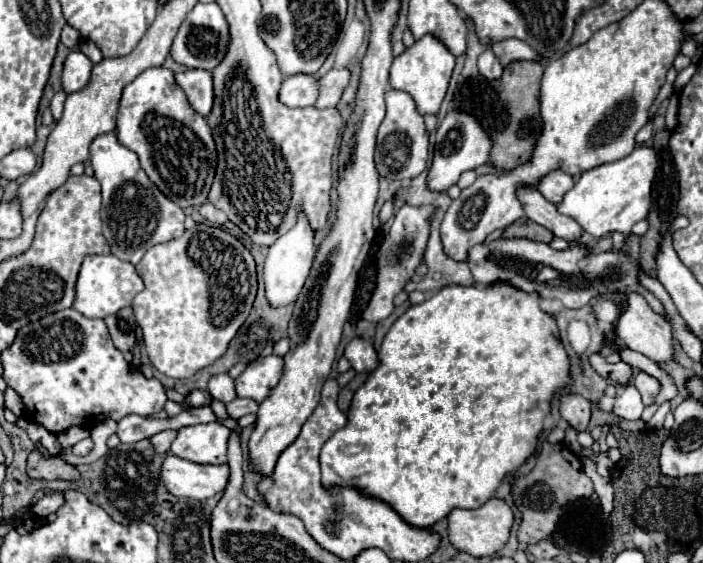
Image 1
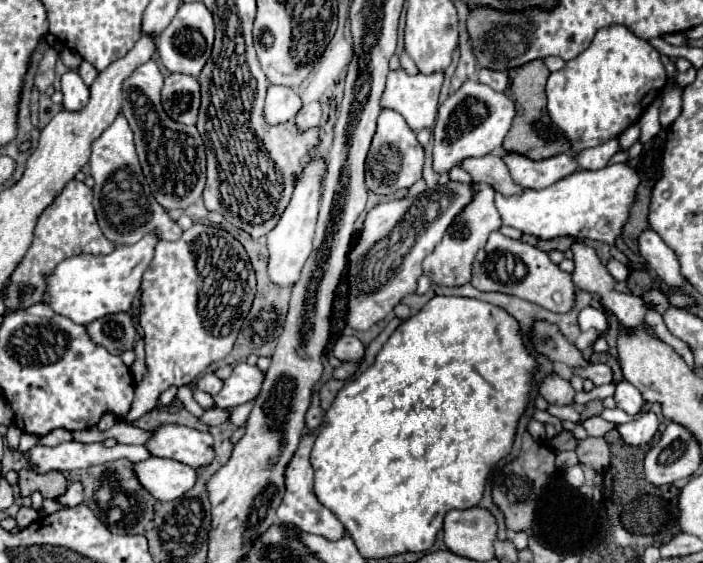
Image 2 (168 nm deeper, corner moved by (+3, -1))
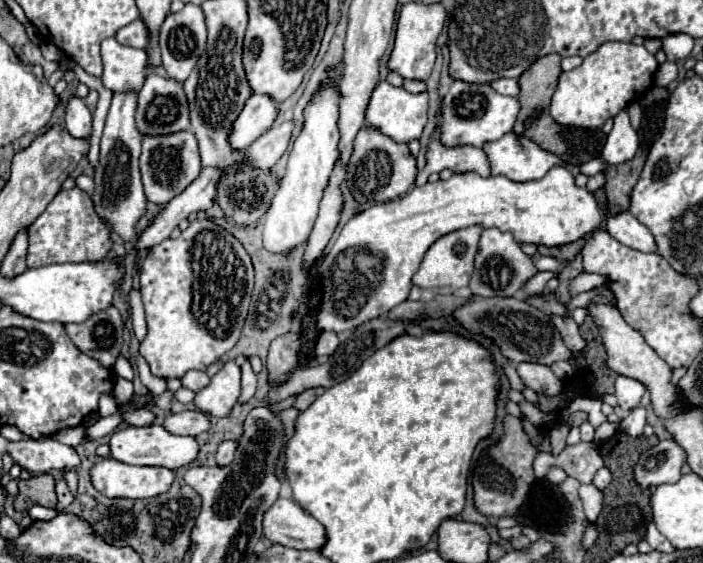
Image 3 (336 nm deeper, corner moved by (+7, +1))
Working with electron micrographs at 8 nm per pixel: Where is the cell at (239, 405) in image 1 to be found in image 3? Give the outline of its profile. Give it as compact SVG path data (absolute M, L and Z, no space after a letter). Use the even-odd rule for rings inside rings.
M199 410L179 412L173 416L167 416L163 422L163 428L177 436L199 436L201 432L207 432L209 426L211 426L209 418Z

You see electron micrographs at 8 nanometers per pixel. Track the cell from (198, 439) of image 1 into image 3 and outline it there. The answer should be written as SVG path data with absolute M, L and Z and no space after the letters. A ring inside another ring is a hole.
M153 424L149 428L133 428L131 426L131 428L125 428L125 430L119 430L111 436L109 448L111 448L111 458L115 458L123 464L163 466L163 468L169 468L169 470L177 470L181 466L191 464L197 458L197 452L199 452L195 438L173 436L173 434L165 432L165 428L161 428L159 424Z

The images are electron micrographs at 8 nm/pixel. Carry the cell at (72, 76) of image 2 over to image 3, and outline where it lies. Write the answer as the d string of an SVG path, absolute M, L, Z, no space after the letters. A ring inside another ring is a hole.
M77 96L67 102L65 128L73 138L89 138L91 136L91 112L83 104L83 100Z

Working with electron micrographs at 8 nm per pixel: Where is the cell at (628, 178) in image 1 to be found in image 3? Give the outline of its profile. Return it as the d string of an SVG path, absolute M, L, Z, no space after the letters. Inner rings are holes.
M553 166L541 180L531 180L521 184L505 176L481 178L475 172L467 172L467 174L453 174L447 182L439 180L435 184L427 182L423 186L415 186L411 188L411 192L407 192L401 198L381 202L363 210L343 226L329 254L317 264L321 304L315 316L315 324L319 330L331 330L331 332L355 330L363 322L369 322L389 312L393 306L405 302L413 286L411 278L417 272L425 252L437 238L449 232L475 226L475 224L481 228L495 226L503 232L511 232L517 244L563 246L587 236L589 232L595 232L601 220L603 220L603 212L595 196L585 188L577 188L573 176L567 172L565 166Z

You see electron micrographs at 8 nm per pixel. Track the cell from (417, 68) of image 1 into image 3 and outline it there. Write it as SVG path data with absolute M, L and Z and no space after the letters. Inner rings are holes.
M381 82L373 94L371 100L367 104L365 110L365 126L367 128L375 128L379 130L383 136L399 142L399 144L407 144L415 138L421 136L423 126L427 122L427 92L423 94L409 94L405 88L395 88L389 82Z

